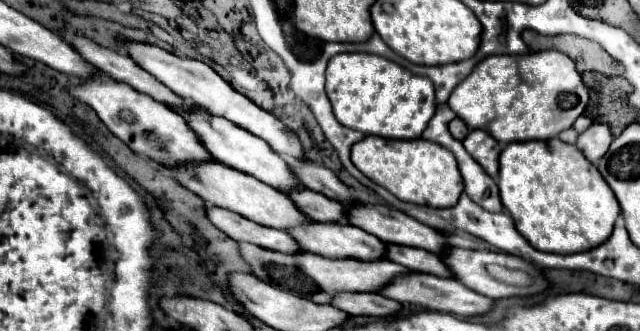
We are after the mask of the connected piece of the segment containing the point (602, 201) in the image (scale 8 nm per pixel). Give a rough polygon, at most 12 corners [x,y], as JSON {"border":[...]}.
{"border":[[510,142],[498,188],[542,252],[602,244],[620,206],[574,144]]}

